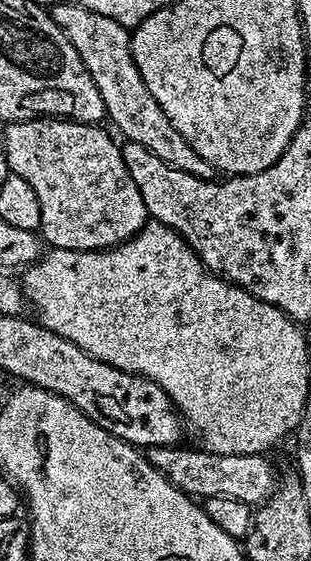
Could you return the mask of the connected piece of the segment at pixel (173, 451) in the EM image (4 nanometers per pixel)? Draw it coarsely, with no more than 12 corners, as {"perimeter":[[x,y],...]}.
{"perimeter":[[183,445],[146,455],[196,499],[262,504],[276,489],[263,454]]}

